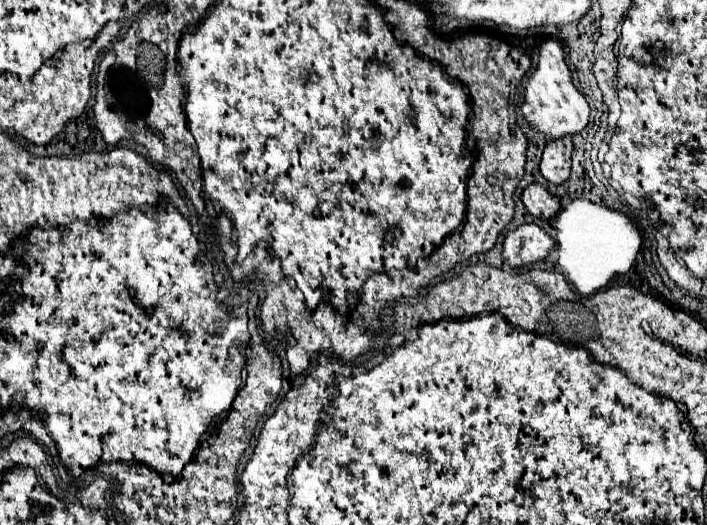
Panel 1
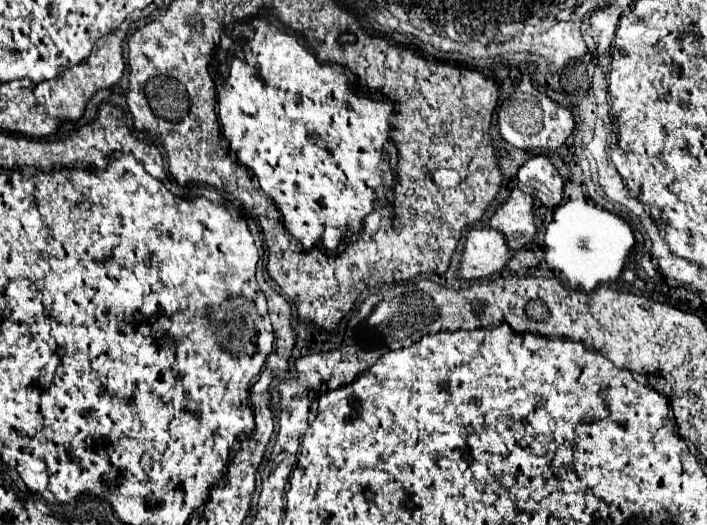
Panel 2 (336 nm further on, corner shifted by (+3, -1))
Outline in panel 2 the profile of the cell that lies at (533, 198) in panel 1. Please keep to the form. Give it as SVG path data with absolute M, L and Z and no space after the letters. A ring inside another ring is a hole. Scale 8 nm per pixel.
M520 188L512 190L508 200L492 214L488 226L504 234L510 250L524 248L536 234L532 196Z

